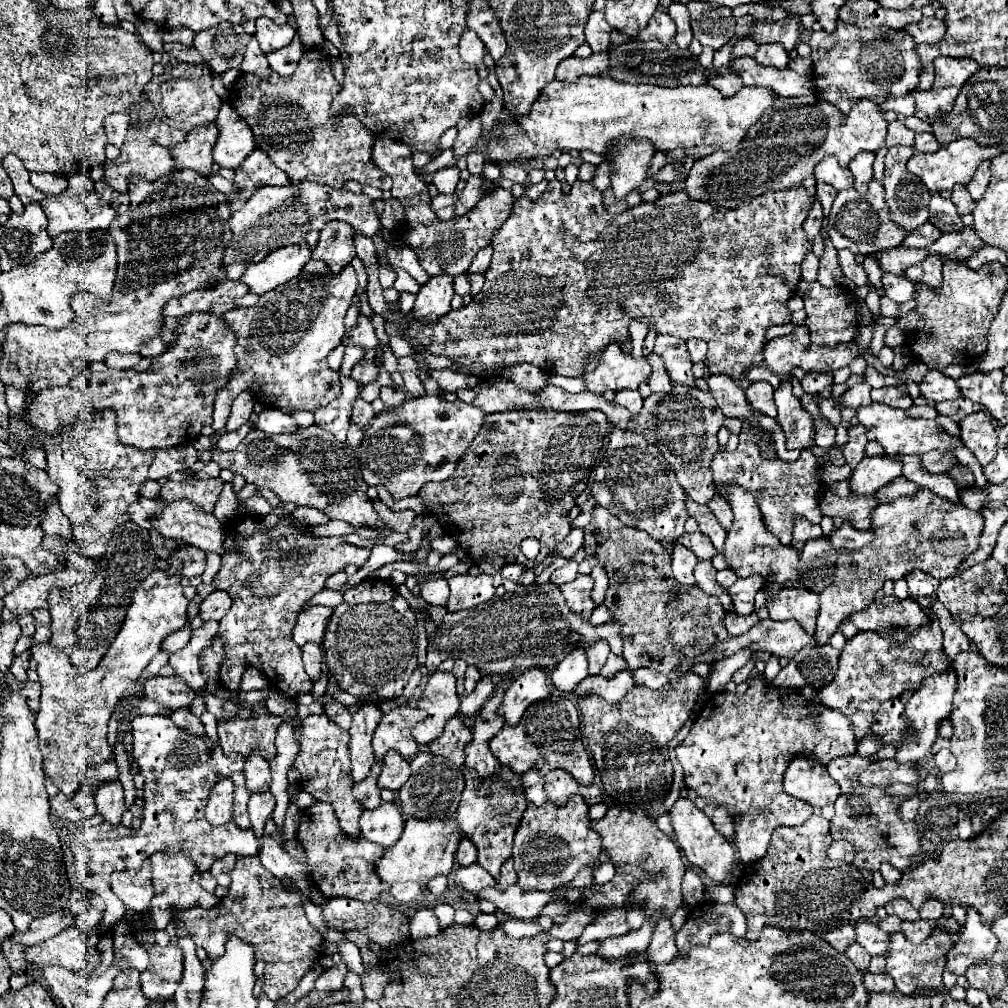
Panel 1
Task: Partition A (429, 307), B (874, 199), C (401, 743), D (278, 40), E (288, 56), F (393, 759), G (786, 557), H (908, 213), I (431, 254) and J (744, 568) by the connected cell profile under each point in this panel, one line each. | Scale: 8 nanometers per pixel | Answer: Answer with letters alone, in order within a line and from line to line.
A
B
C
D
E
F
G J
H
I

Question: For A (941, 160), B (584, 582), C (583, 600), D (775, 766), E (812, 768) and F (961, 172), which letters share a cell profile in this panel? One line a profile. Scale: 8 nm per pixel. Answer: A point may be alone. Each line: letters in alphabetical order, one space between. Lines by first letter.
A F
B C
D
E

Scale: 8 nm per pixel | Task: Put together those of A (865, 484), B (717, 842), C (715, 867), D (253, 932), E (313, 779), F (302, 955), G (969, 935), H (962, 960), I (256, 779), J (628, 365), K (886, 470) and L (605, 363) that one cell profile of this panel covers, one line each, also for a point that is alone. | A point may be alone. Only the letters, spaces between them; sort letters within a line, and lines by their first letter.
A K
B C
D F
E
G H
I
J L

